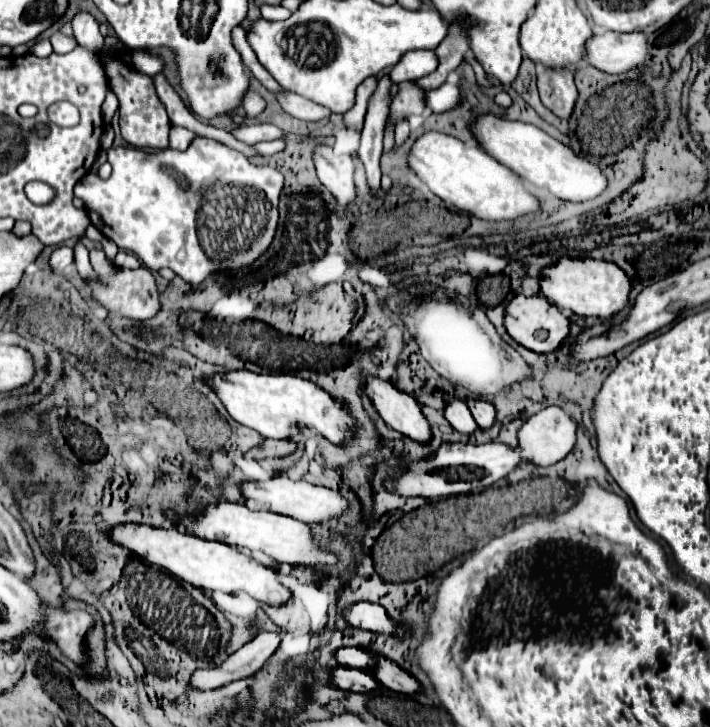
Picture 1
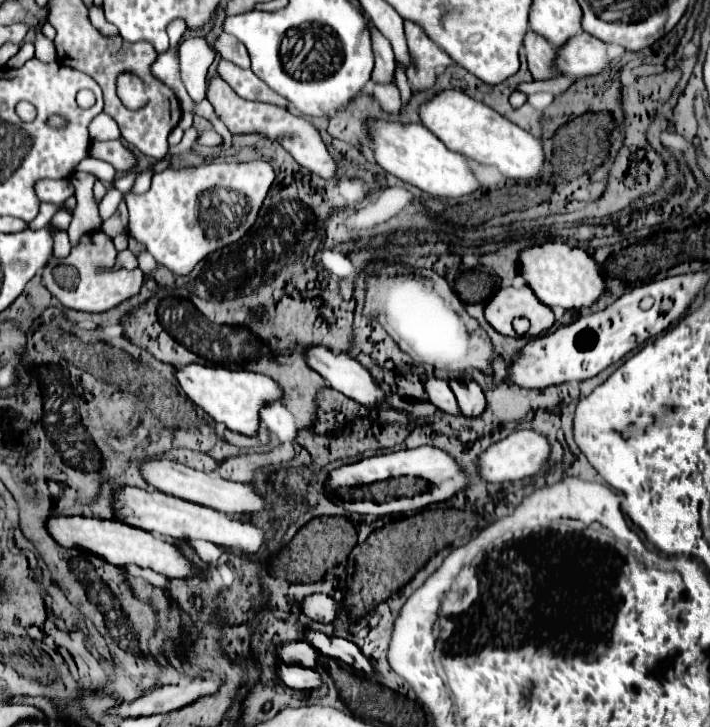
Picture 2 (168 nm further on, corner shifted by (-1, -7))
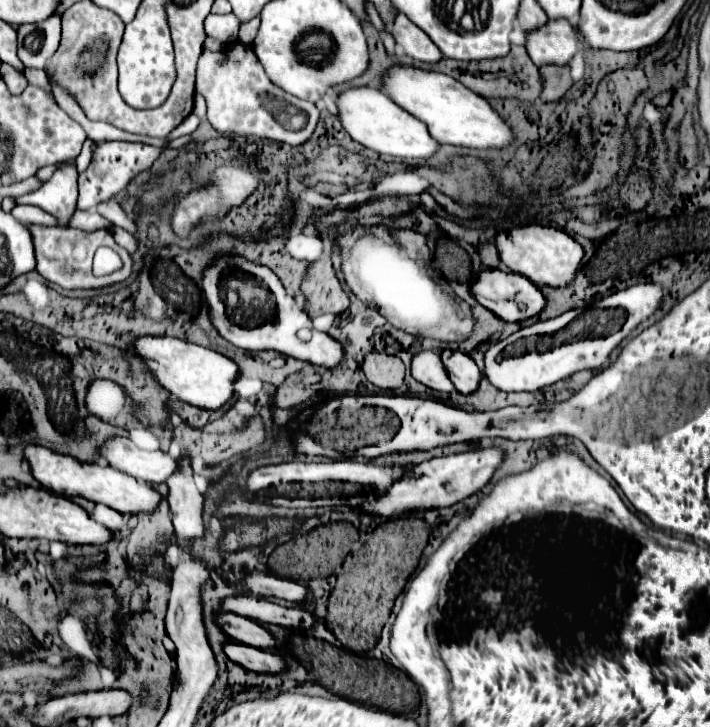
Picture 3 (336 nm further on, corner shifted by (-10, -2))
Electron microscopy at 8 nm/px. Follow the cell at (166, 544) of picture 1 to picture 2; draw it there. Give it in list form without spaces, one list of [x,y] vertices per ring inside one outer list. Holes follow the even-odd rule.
[[[49,517],[45,523],[49,535],[67,549],[81,547],[91,551],[93,555],[113,563],[113,565],[127,565],[135,563],[143,569],[151,569],[155,573],[161,573],[165,577],[189,577],[195,573],[195,567],[175,549],[173,543],[165,541],[159,535],[153,535],[143,529],[135,529],[131,525],[109,521],[109,519],[93,519],[93,517]]]

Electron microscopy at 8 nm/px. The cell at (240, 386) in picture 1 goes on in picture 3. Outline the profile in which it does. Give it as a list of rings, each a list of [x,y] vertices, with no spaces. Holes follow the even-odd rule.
[[[150,336],[150,338],[138,338],[136,352],[154,372],[156,380],[182,402],[188,402],[204,410],[220,410],[234,396],[234,382],[240,378],[240,368],[236,366],[236,362],[210,348],[188,344],[178,338]]]

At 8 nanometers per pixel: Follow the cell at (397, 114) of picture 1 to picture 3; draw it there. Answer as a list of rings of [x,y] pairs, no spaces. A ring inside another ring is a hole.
[[[398,14],[396,22],[394,22],[394,28],[392,28],[392,36],[406,50],[406,54],[410,58],[416,58],[420,62],[434,64],[442,56],[440,48],[428,38],[428,34],[424,34],[424,30],[420,30],[404,14]]]

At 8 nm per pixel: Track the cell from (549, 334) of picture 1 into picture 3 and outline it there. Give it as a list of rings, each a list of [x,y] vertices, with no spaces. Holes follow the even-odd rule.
[[[484,270],[484,272],[480,272],[478,280],[472,284],[470,290],[472,290],[472,296],[484,308],[494,312],[504,322],[530,320],[530,318],[538,316],[546,306],[546,298],[544,298],[544,294],[540,292],[538,286],[534,286],[528,278],[514,274],[514,272],[506,272],[506,270]]]

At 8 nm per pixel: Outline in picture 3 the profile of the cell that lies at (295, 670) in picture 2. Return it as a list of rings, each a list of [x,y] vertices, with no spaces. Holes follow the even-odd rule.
[[[240,642],[224,644],[224,652],[230,660],[260,674],[282,674],[288,670],[288,664],[282,656],[254,648],[254,646],[246,646]]]

